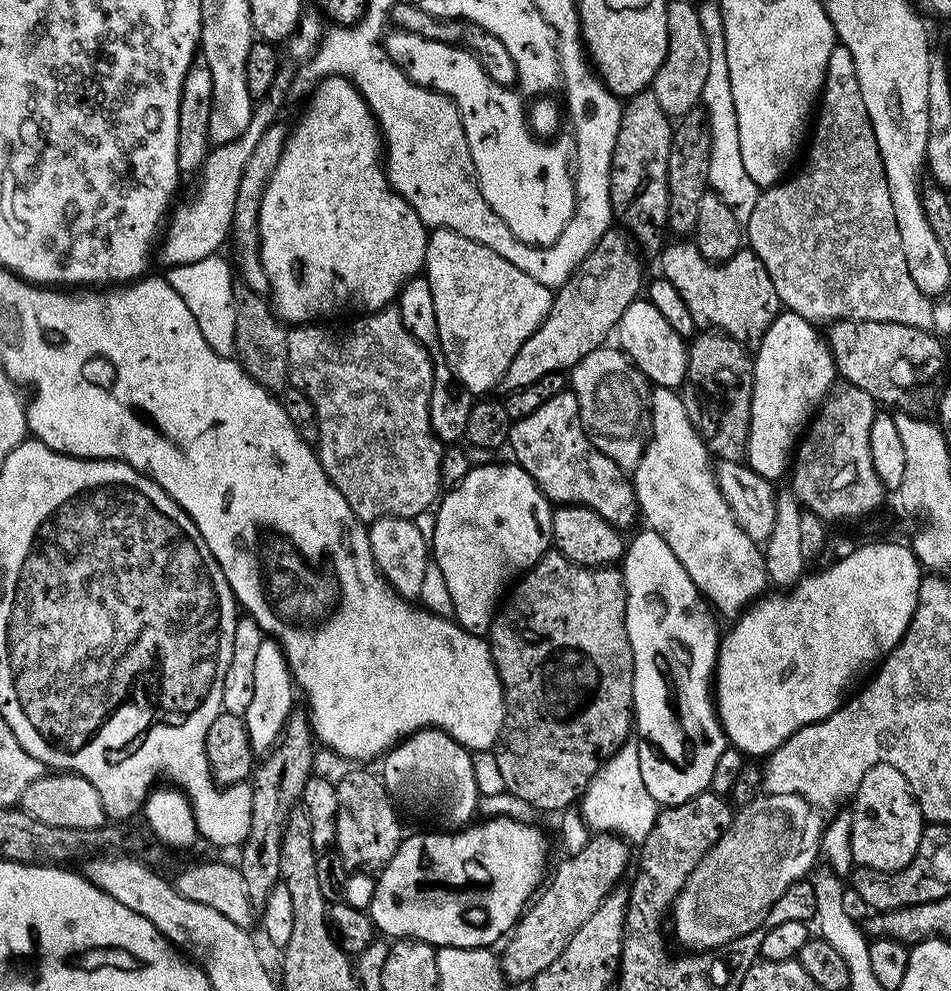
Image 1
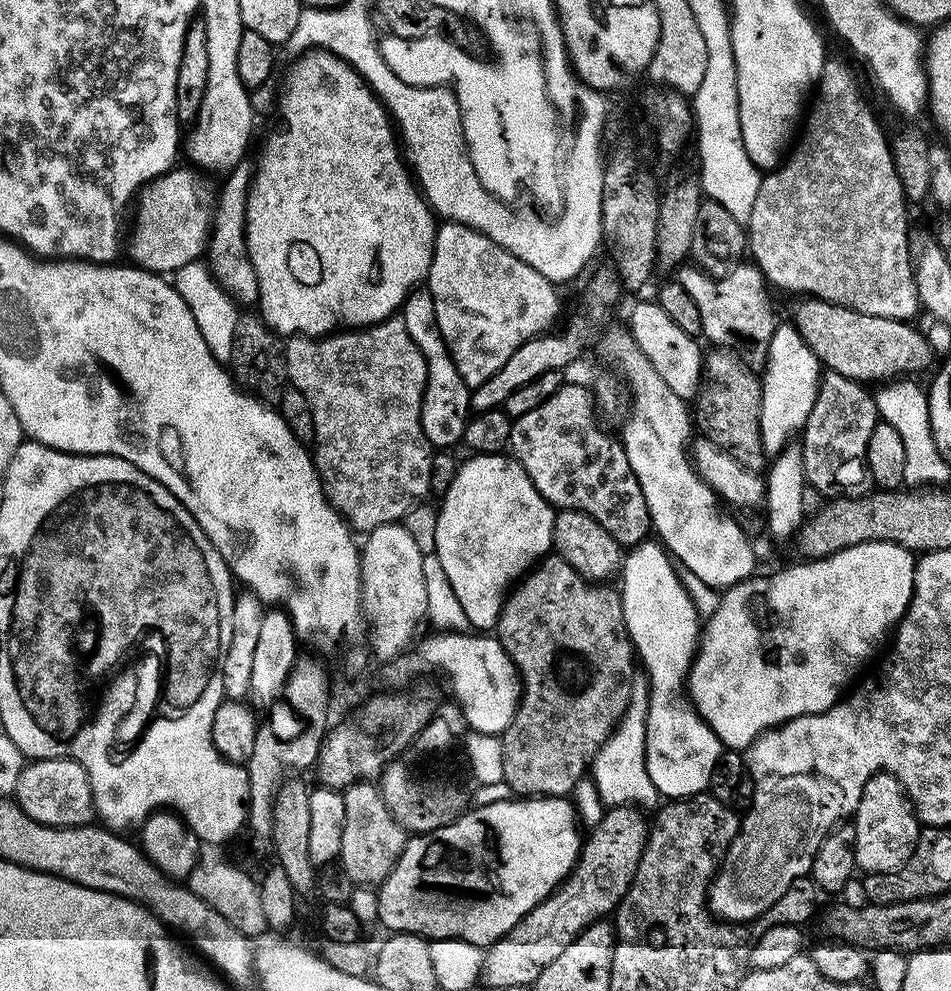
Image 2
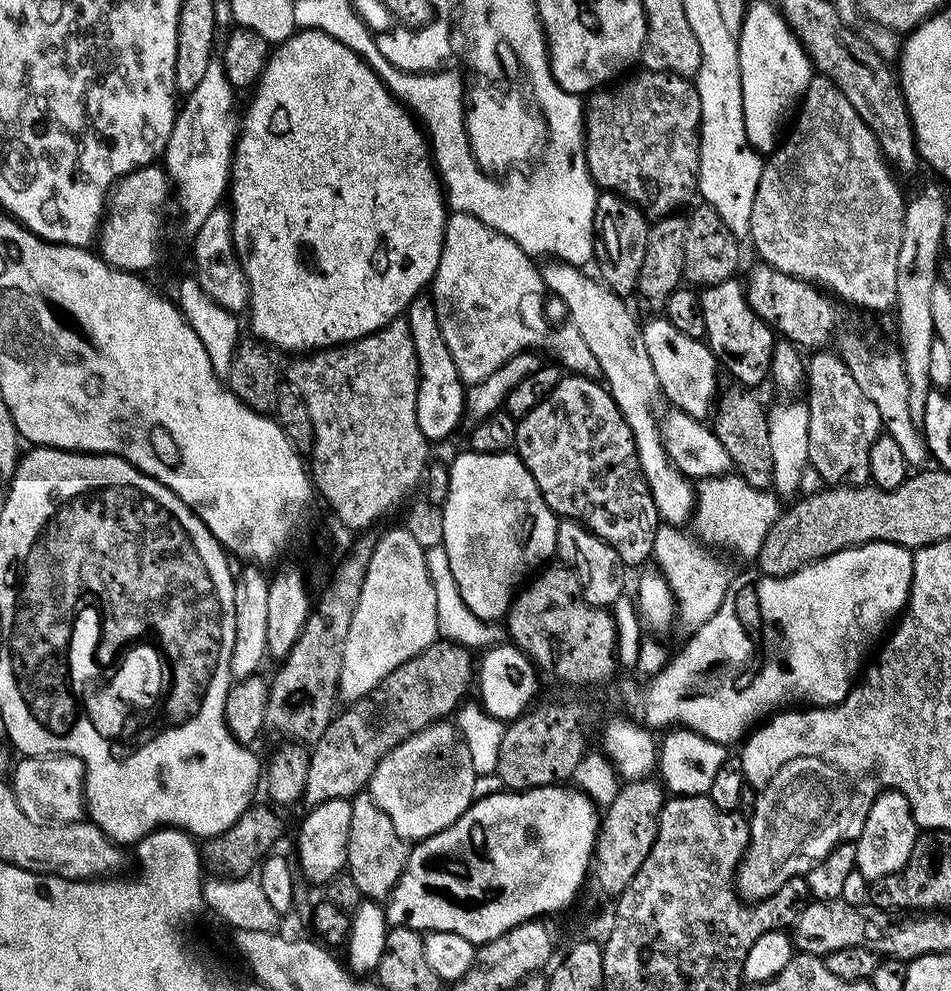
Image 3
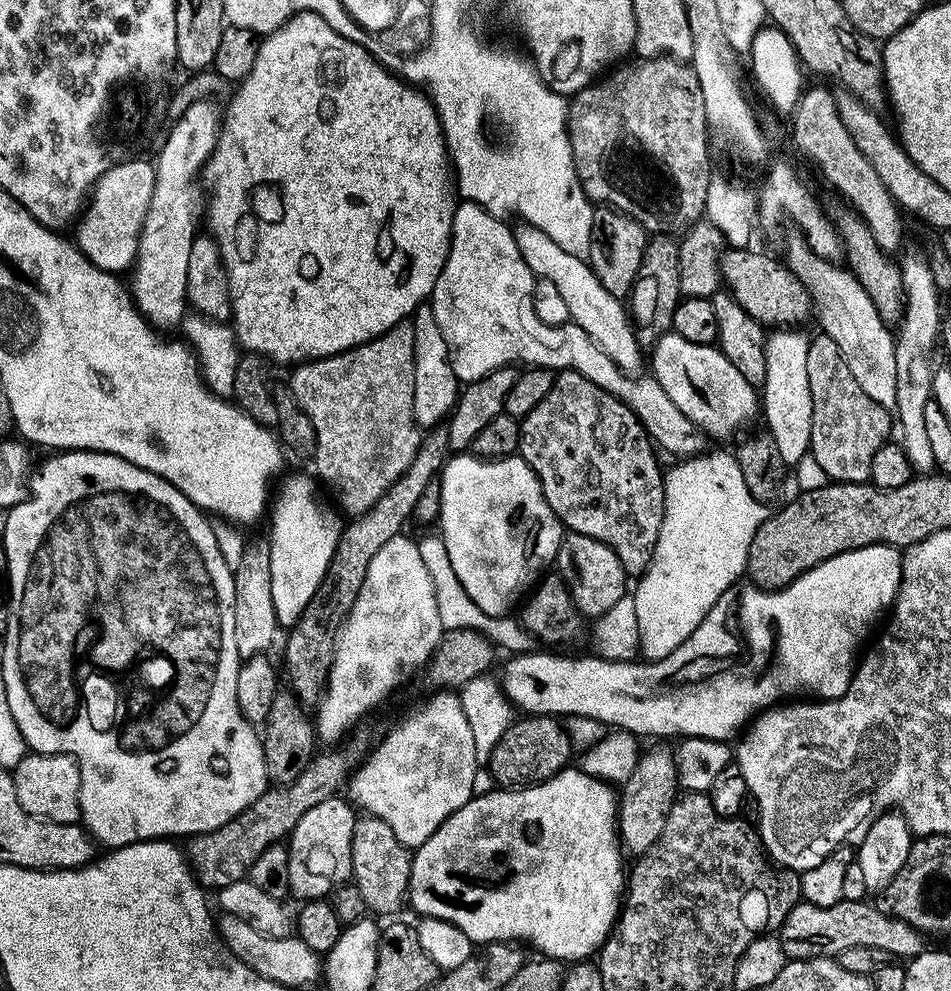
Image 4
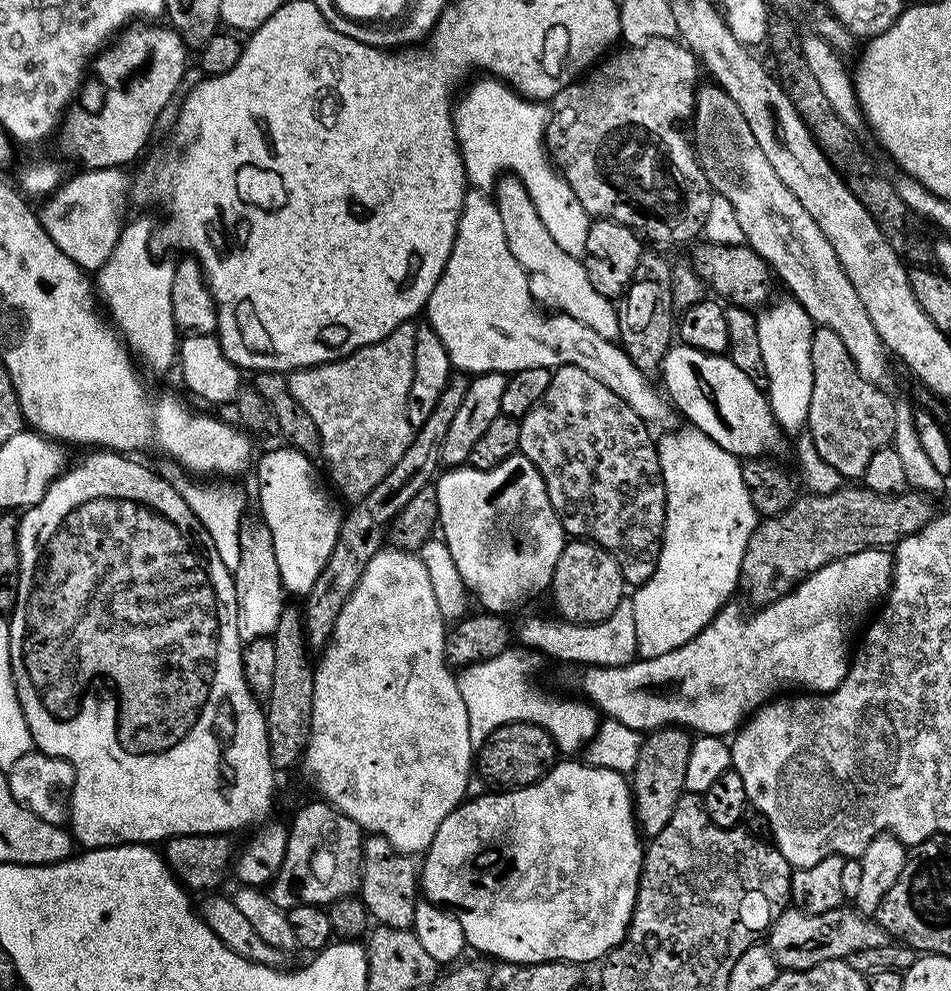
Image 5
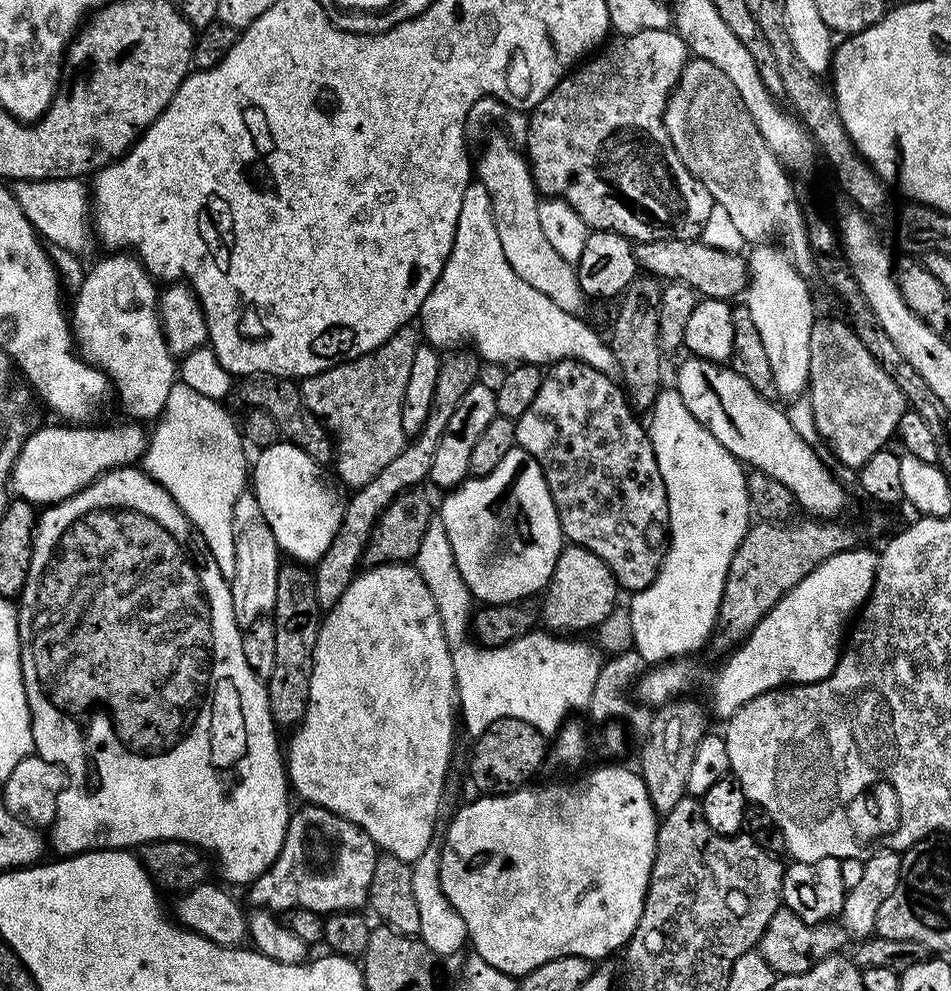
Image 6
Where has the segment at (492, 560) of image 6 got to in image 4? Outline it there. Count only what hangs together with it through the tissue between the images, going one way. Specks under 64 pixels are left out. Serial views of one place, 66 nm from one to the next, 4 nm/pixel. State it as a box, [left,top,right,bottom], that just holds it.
[438,454,562,615]

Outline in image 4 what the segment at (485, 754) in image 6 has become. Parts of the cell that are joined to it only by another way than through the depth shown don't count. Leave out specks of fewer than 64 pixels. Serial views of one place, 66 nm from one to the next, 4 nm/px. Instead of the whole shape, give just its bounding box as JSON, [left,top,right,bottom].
[486,714,574,790]

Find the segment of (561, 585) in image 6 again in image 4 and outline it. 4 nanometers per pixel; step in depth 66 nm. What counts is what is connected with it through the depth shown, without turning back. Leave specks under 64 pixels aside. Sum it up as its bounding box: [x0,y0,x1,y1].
[558,531,626,618]

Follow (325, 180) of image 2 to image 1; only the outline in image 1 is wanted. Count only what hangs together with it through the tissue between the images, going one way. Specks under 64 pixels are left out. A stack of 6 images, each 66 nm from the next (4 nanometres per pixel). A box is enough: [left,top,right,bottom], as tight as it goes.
[258,76,429,325]

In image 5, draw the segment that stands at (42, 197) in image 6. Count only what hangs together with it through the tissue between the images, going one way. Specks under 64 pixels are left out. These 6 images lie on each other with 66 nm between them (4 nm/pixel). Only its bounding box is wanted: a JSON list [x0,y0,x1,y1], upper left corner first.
[37,168,130,272]

